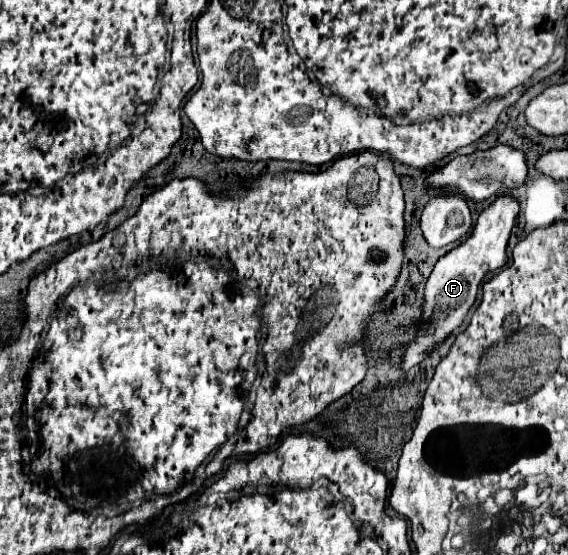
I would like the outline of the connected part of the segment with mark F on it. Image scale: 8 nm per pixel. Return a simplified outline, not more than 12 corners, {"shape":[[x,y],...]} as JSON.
{"shape":[[496,196],[426,282],[424,330],[402,370],[462,324],[506,264],[520,202]]}

